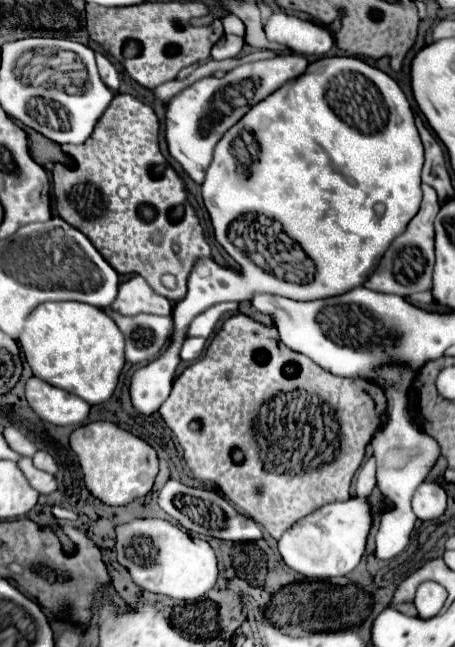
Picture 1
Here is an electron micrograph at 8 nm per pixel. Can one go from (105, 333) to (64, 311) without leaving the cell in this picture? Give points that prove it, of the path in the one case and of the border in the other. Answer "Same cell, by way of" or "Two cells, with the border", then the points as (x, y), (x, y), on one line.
Same cell, by way of (85, 322)

